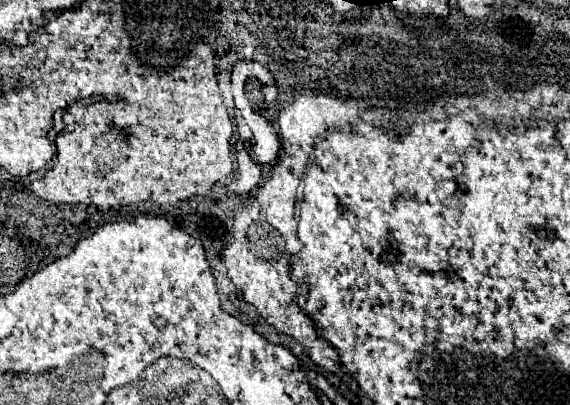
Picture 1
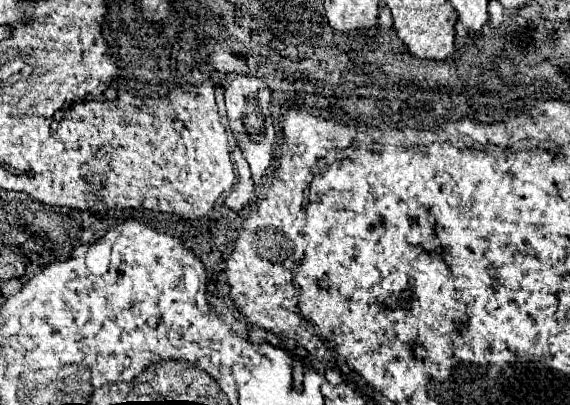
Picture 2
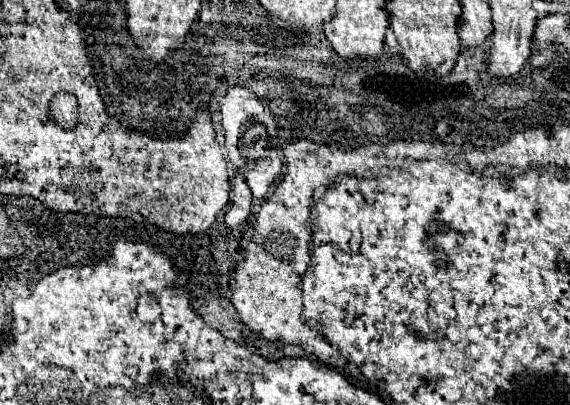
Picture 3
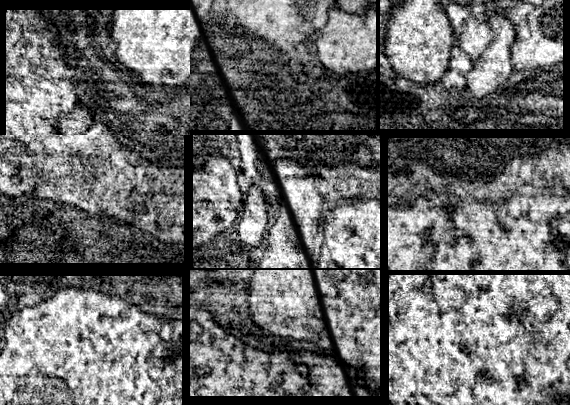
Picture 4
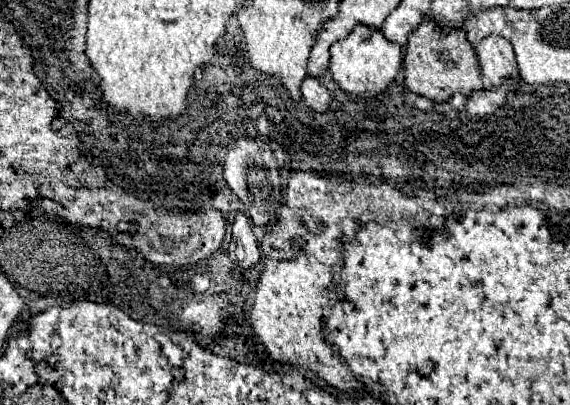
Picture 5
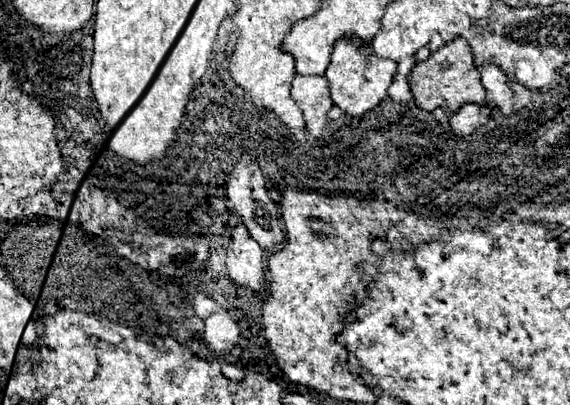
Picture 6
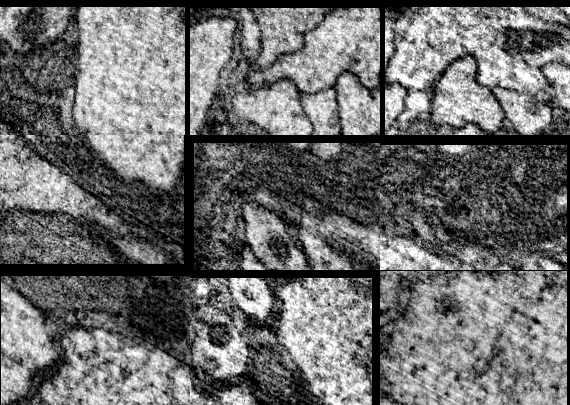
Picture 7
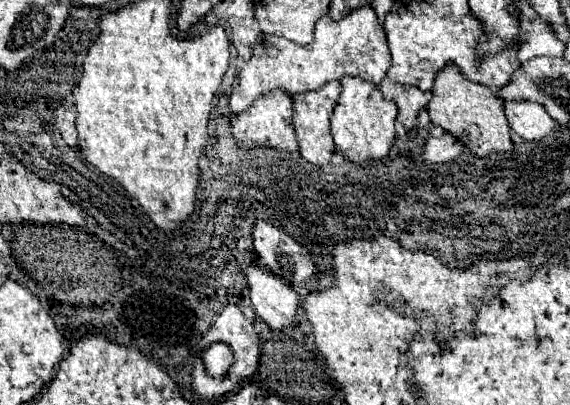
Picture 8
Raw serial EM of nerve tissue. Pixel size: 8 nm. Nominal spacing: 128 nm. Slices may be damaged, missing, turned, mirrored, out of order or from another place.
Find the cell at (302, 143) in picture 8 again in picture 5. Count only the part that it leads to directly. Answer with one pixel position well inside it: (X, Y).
(317, 96)

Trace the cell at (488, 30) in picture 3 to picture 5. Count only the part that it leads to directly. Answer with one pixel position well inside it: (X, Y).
(497, 58)

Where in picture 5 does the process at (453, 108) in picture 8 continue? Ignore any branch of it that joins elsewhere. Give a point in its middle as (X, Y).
(437, 63)

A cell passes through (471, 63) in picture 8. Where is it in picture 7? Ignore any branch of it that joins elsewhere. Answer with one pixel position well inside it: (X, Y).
(471, 19)

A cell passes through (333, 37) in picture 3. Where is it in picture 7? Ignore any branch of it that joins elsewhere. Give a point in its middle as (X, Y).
(364, 113)

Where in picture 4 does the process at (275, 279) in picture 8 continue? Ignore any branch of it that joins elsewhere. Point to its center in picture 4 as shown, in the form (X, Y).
(252, 228)

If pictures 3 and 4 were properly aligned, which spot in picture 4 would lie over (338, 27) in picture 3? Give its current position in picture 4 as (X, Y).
(326, 26)

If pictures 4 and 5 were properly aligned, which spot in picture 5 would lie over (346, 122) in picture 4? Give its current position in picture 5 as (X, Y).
(357, 124)

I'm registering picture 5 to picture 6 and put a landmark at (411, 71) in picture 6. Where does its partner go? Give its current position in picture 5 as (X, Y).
(416, 73)

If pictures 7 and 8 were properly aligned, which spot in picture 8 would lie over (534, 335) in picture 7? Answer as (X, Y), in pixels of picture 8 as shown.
(538, 334)

